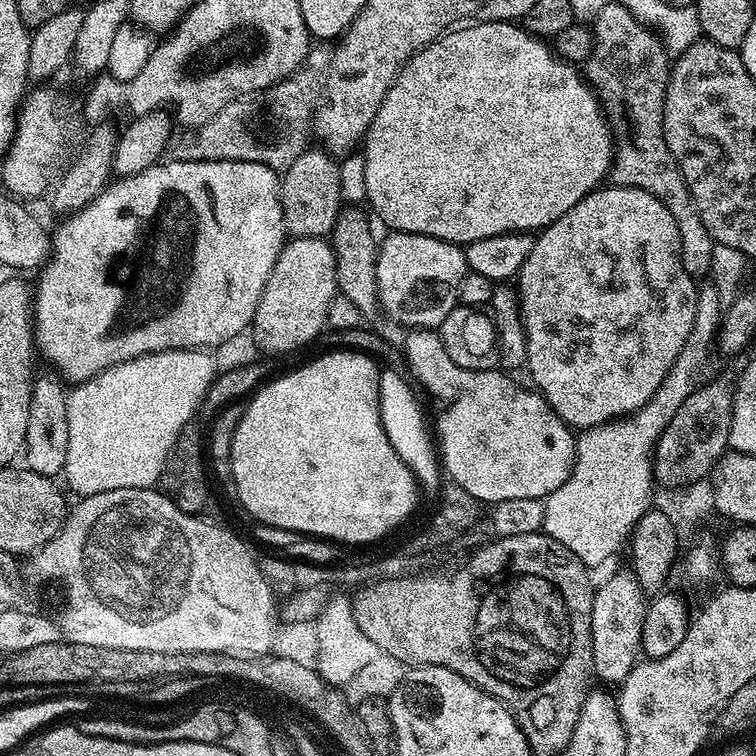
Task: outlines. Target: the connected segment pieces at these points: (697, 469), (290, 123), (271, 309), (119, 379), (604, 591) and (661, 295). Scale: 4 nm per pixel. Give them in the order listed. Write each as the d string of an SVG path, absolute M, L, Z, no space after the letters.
M724 372L714 380L705 381L690 394L689 398L686 398L686 402L675 412L674 418L670 420L670 424L666 426L666 430L659 436L653 448L653 479L661 487L679 488L705 479L711 473L716 461L727 451L733 394L736 389L735 377L734 372Z
M313 47L299 68L291 76L273 84L255 100L241 98L224 107L217 116L201 124L196 129L185 131L184 136L179 136L171 145L171 159L178 161L250 161L270 166L277 172L283 172L297 160L307 149L308 138L312 136L314 117L319 107L322 84L326 82L331 69L332 52L329 47Z
M298 236L289 239L274 262L274 270L262 290L258 310L254 314L250 331L256 338L256 347L264 352L296 352L304 348L320 331L325 331L330 302L338 295L336 287L336 251L323 236Z
M168 348L164 352L147 352L145 356L110 366L94 378L79 381L73 387L76 389L71 389L68 392L68 466L66 477L68 476L69 486L77 492L77 497L83 498L102 494L106 490L150 488L157 483L155 480L164 472L164 463L170 460L173 455L172 451L168 449L168 444L172 444L172 436L176 436L176 428L180 428L180 424L186 424L184 423L184 416L195 417L201 411L204 395L208 393L209 386L218 375L216 360L208 360L211 353L211 351L198 348Z
M631 570L616 572L592 594L592 670L608 684L619 685L630 674L641 655L640 639L646 607L646 593Z
M601 186L596 191L586 194L578 206L570 206L562 218L554 221L549 228L543 229L533 239L530 258L522 262L522 270L518 277L518 295L520 297L520 316L524 320L526 342L528 343L528 363L526 372L532 375L531 383L535 391L544 397L545 402L559 414L564 423L573 430L593 428L599 424L609 424L612 420L626 418L636 412L662 386L666 374L674 366L682 346L686 346L686 338L690 338L690 330L694 326L696 313L697 281L690 274L686 274L684 263L680 257L680 227L666 210L666 206L654 194L641 188L622 188L619 186Z

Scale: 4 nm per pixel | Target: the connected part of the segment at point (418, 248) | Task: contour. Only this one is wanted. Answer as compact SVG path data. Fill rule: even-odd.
M395 230L387 233L389 236L385 240L381 239L378 244L376 254L376 293L380 299L380 307L383 315L388 315L396 324L405 324L408 330L436 330L439 329L440 323L446 318L446 314L450 314L450 310L454 310L458 306L460 298L460 287L462 286L462 278L468 272L468 263L464 260L464 249L461 245L451 244L445 240L439 240L433 236L423 236L422 234L410 234L409 232L398 232Z

